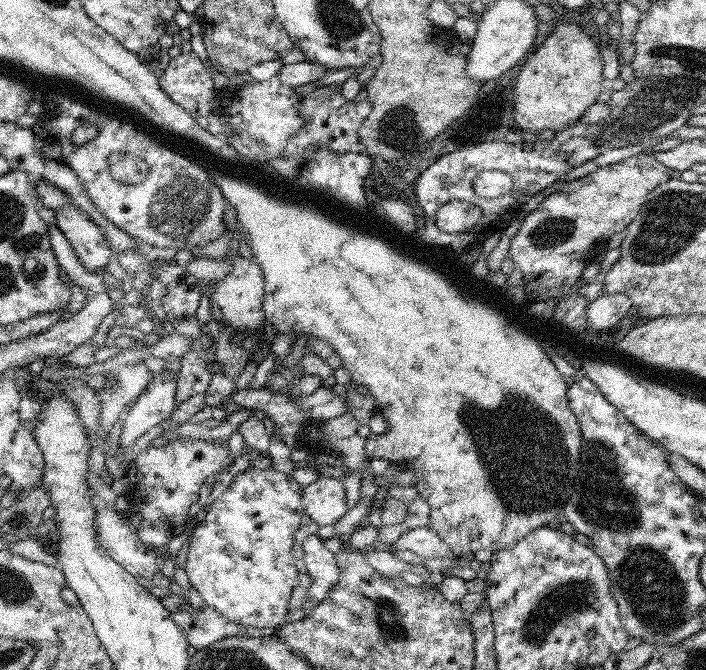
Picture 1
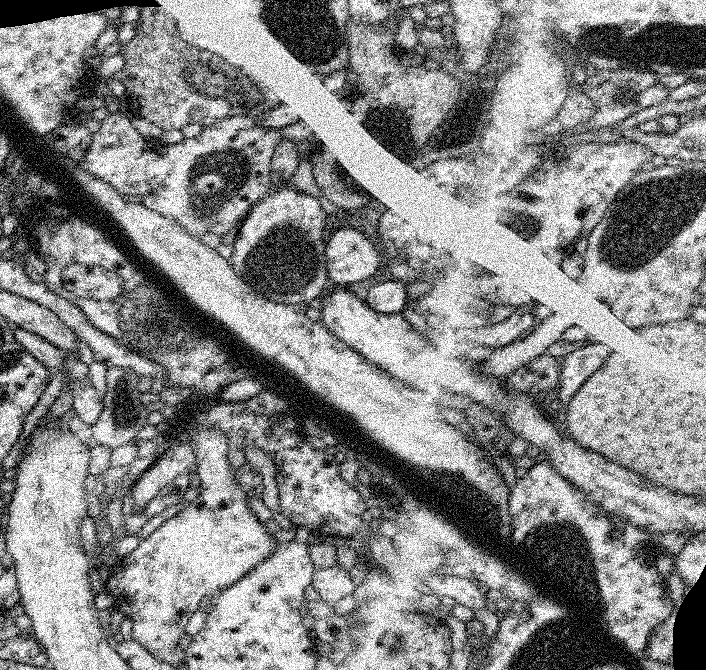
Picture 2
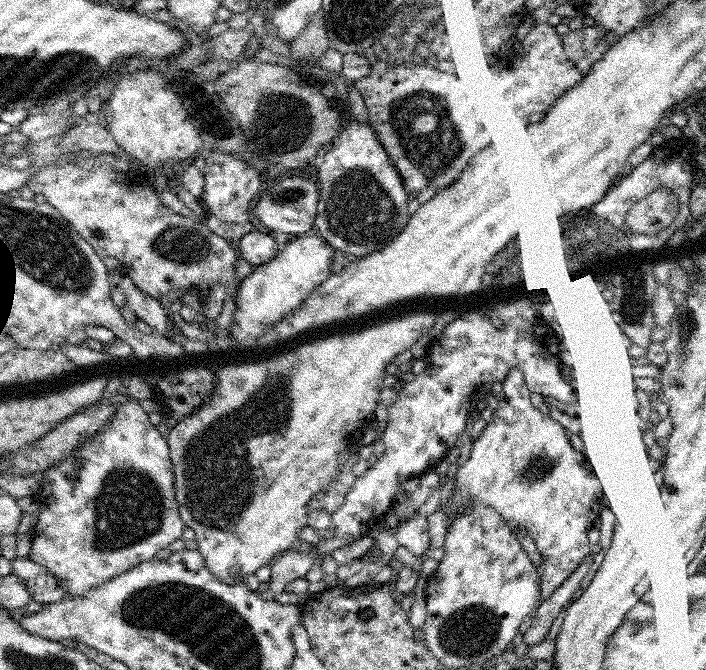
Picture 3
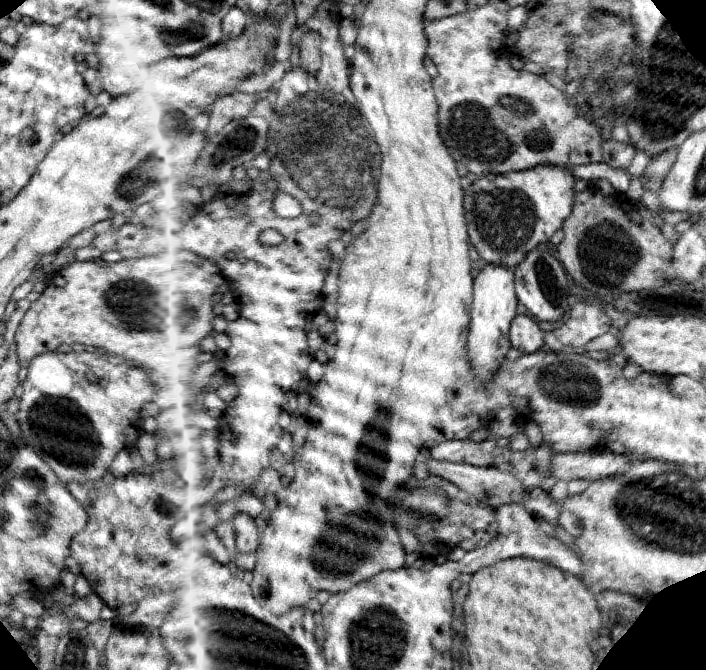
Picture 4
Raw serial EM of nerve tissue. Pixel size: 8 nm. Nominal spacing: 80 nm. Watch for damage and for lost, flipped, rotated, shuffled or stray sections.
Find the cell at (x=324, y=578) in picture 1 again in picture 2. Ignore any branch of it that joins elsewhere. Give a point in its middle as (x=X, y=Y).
(x=329, y=627)

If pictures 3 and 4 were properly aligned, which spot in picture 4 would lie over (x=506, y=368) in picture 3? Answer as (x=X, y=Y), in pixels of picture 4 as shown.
(x=237, y=261)

